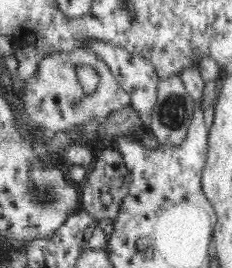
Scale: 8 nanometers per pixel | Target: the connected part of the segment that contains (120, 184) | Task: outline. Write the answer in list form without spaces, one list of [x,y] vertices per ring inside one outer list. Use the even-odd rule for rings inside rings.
[[[114,147],[103,149],[96,157],[95,168],[89,174],[87,182],[79,186],[81,194],[80,210],[87,212],[95,222],[115,221],[120,212],[123,198],[126,198],[129,193],[130,182],[131,173],[129,173],[120,151]]]

